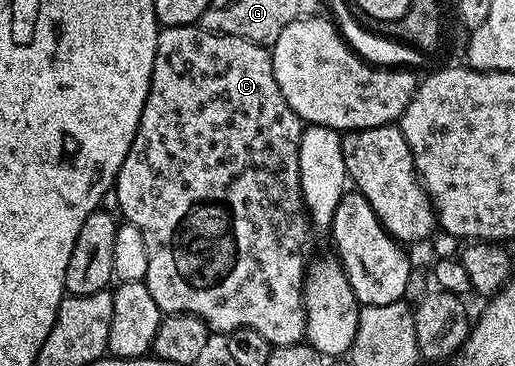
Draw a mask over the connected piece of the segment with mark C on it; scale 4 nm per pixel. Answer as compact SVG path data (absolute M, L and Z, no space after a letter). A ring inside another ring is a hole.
M180 25L179 27L165 27L157 34L157 50L155 51L155 63L151 71L151 83L147 91L147 103L143 103L143 115L139 119L139 127L135 131L135 139L131 143L131 147L127 151L127 159L123 159L123 167L119 167L117 172L117 180L115 188L118 193L120 216L126 222L135 227L139 227L139 232L143 235L144 246L147 251L147 271L144 278L147 291L151 291L151 299L155 299L155 303L161 308L162 314L170 313L190 313L199 319L203 319L203 323L207 323L207 327L214 334L228 335L235 332L236 329L243 327L251 327L251 331L259 331L259 335L263 335L263 339L267 339L274 347L278 345L295 345L298 344L305 336L305 279L307 276L307 264L305 265L305 256L309 253L309 229L311 230L311 222L309 215L305 210L305 200L301 194L301 180L299 179L299 143L301 142L301 130L303 122L299 115L295 115L295 111L291 111L291 107L287 103L287 99L283 99L283 91L279 91L279 83L275 83L275 75L273 74L273 59L270 50L263 45L256 45L247 39L239 39L235 35L223 35L222 33L212 33L206 29L202 29L197 25Z

